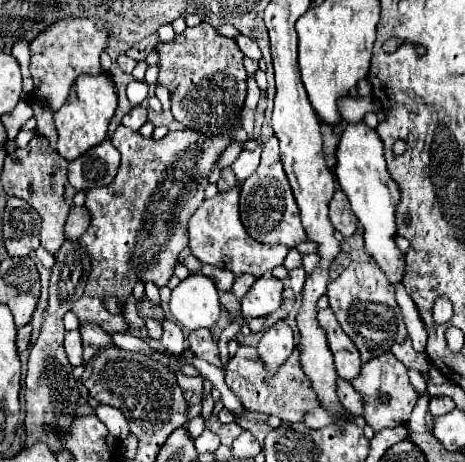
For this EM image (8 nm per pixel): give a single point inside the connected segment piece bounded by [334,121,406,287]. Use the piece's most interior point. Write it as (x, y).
(361, 170)

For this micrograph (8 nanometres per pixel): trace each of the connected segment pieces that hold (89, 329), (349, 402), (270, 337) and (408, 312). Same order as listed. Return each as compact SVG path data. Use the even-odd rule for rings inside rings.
M92 323L80 325L80 331L82 331L82 343L84 343L84 363L90 363L100 351L112 345L112 337L104 329L94 327Z
M342 377L336 379L336 393L338 393L338 399L344 409L348 409L354 417L360 415L360 395L356 395L356 391L350 387L350 383L346 379L342 379Z
M280 319L262 335L258 343L258 355L264 359L270 371L276 371L276 367L290 357L294 347L294 331L284 319Z
M398 287L398 289L396 289L396 301L400 303L400 309L404 311L404 323L406 323L406 327L408 327L412 347L414 347L416 351L424 351L428 333L426 333L426 325L424 325L424 321L422 321L422 317L420 317L420 311L418 311L416 303L412 301L412 297L406 293L404 287Z

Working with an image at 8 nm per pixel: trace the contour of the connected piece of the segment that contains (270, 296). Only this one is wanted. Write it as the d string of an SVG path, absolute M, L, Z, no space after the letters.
M260 277L242 299L242 317L266 317L282 305L282 281L276 277Z

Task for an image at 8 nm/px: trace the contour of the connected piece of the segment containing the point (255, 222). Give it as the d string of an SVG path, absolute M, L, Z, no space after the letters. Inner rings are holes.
M270 139L262 151L262 161L258 169L242 183L240 191L240 221L246 227L248 235L260 243L282 243L286 247L296 247L304 241L308 241L306 229L300 221L300 211L296 207L292 189L288 185L288 179L284 175L280 155L278 155L278 143L276 139ZM274 205L274 207L264 207Z

